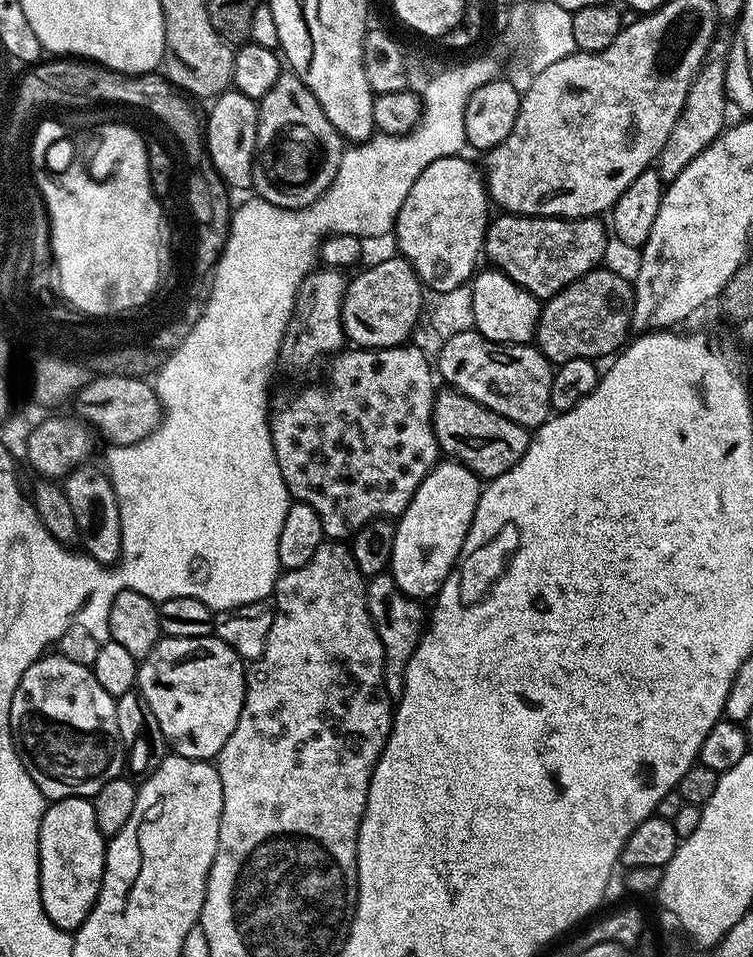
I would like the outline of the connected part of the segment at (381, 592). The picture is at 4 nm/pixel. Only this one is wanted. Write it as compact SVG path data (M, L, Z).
M390 574L373 576L367 581L368 613L376 627L378 638L382 642L384 651L384 689L389 697L399 698L404 693L404 679L406 666L420 645L420 638L424 635L426 627L426 608L421 601L408 596L394 582Z

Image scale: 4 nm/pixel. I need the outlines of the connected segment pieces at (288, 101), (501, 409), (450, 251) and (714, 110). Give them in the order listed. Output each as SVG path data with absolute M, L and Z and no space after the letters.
M291 70L281 71L280 77L258 101L260 117L256 135L256 160L252 164L252 188L261 200L283 208L305 208L313 204L334 182L340 169L346 141L322 110L318 98Z
M469 330L454 334L439 347L440 357L437 360L435 357L434 368L451 391L477 400L529 430L539 428L553 415L550 392L554 365L531 343L499 344L487 340L478 331Z
M463 155L438 158L438 162L430 162L422 174L410 186L410 194L406 194L406 202L402 202L402 210L396 215L394 237L400 247L399 255L408 261L416 272L421 285L433 288L433 293L449 292L455 288L465 287L477 271L476 259L481 259L484 251L484 235L488 232L490 215L490 197L482 172Z
M726 30L717 31L712 37L712 45L708 48L708 54L704 61L700 63L700 69L696 71L696 77L690 82L690 90L686 94L686 102L682 106L682 114L678 114L678 122L674 122L674 130L670 130L670 138L666 138L666 146L662 146L658 157L658 171L660 179L669 182L678 178L678 174L686 166L690 165L691 160L698 155L704 148L710 146L715 139L718 139L720 133L726 128L724 122L724 104L726 108L726 97L724 95L724 82L726 76L725 59L730 46L732 45L732 32Z

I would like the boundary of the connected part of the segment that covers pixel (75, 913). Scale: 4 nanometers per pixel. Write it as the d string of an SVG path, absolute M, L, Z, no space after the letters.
M71 796L65 800L53 800L45 807L44 817L38 830L38 854L40 855L40 897L42 906L63 932L72 934L81 928L90 914L94 902L100 893L100 881L104 878L104 858L106 855L106 837L98 830L94 822L94 806L91 799L83 796Z

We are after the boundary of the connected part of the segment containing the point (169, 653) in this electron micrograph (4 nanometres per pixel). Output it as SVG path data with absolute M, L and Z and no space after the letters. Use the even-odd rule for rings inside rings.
M215 634L198 638L164 636L138 664L138 691L158 718L163 743L168 743L175 755L191 760L215 761L226 738L234 734L244 705L246 664L233 648L226 646Z

